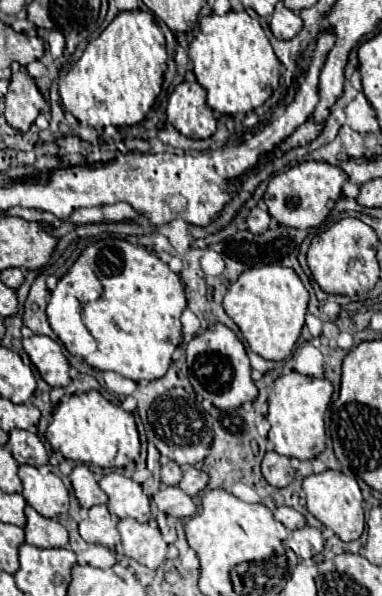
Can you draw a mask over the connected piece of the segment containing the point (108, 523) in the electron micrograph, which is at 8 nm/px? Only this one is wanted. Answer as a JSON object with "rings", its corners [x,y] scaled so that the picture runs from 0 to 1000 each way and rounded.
{"rings":[[[249,847],[233,854],[228,871],[207,874],[207,898],[228,911],[259,911],[285,921],[301,921],[317,911],[306,878],[291,871],[275,847]]]}

